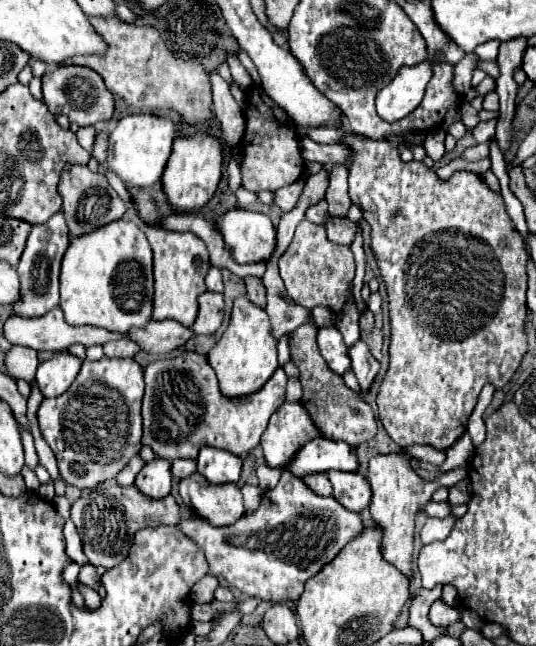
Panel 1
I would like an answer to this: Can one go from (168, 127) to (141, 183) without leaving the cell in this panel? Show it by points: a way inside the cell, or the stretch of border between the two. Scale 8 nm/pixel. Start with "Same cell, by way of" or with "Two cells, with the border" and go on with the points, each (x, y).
Same cell, by way of (153, 153)

